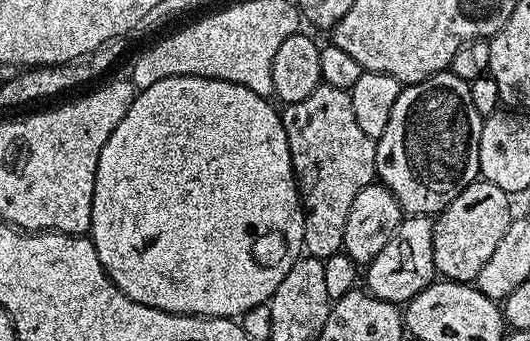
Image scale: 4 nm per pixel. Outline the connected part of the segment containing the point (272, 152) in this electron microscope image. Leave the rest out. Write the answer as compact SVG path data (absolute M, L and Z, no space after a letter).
M191 75L164 77L164 81L156 81L156 85L148 85L135 94L128 113L124 113L124 121L120 121L120 125L112 129L112 137L108 137L104 149L100 149L88 237L93 241L100 257L100 265L104 265L108 277L125 295L132 297L132 301L140 301L140 305L148 305L152 309L164 309L173 315L207 315L217 319L234 319L248 313L248 309L255 305L269 303L276 293L276 285L284 281L288 269L292 269L292 265L303 254L306 212L299 199L298 180L294 177L282 117L279 108L267 96L257 95L244 85L223 79Z

